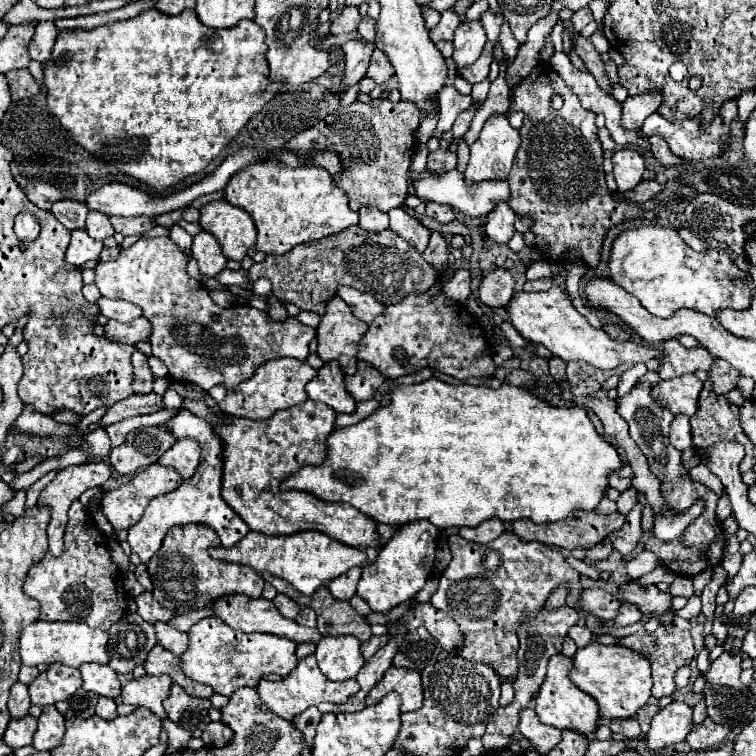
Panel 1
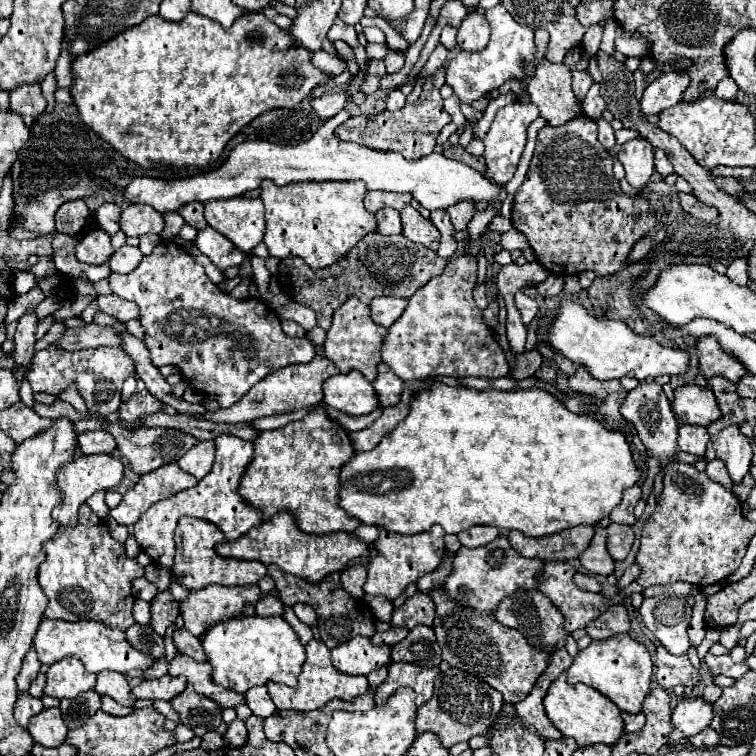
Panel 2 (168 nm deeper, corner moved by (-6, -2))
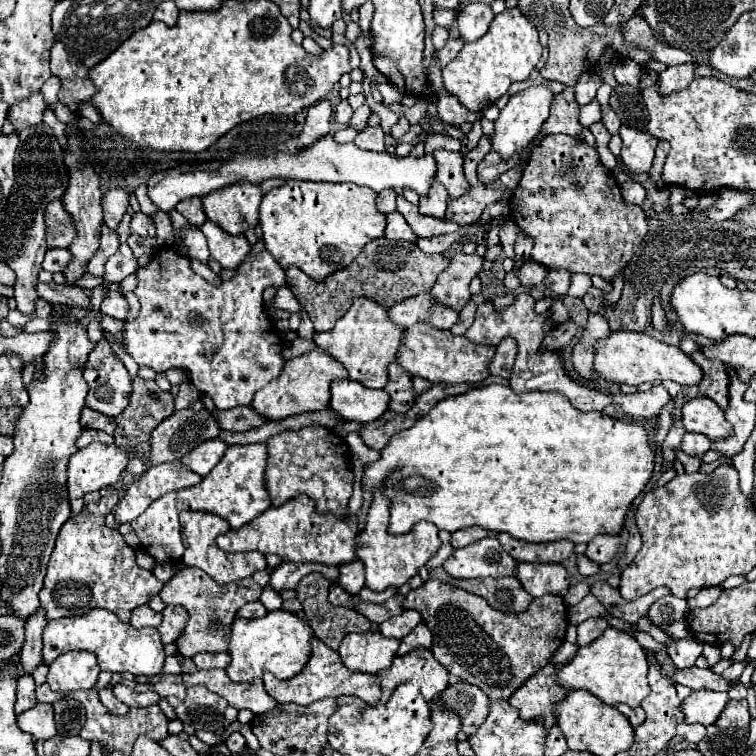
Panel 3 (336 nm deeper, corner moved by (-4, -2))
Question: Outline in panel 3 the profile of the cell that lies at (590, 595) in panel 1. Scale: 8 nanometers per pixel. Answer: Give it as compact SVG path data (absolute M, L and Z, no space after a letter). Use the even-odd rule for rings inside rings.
M518 563L516 579L532 597L542 597L546 593L566 597L568 593L568 571L560 563Z

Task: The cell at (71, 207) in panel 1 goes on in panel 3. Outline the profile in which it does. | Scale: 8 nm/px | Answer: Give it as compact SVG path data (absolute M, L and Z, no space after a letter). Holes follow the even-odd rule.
M60 201L46 205L46 249L62 249L72 243L76 229L70 225L70 215L64 211Z

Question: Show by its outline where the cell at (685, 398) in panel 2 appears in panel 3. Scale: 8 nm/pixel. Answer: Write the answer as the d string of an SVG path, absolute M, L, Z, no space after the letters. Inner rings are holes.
M696 397L696 399L688 401L682 407L682 421L684 421L686 431L702 433L710 441L718 441L718 439L730 437L730 433L734 433L732 425L724 419L722 409L706 397Z

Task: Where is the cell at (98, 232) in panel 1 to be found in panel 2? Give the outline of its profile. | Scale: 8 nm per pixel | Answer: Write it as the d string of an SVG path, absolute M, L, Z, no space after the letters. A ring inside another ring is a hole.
M104 203L104 205L100 205L100 207L96 209L94 215L96 215L98 227L104 229L106 233L114 235L114 233L120 229L120 225L118 225L120 207L118 207L118 205L114 205L114 203Z

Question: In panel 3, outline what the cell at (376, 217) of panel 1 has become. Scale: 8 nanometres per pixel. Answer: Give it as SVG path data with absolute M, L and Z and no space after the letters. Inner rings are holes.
M398 211L388 213L386 219L388 219L388 225L386 225L386 237L388 239L400 239L400 241L410 241L410 243L418 241L418 235L408 227L406 219Z

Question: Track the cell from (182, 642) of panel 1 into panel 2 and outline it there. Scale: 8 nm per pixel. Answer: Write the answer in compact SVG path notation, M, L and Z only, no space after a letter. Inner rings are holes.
M178 629L172 635L174 645L178 649L178 653L184 653L188 657L192 657L194 661L206 661L204 653L202 653L202 643L198 637L194 637L192 633L188 633L186 629Z

